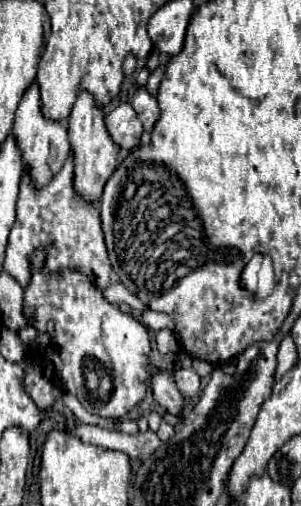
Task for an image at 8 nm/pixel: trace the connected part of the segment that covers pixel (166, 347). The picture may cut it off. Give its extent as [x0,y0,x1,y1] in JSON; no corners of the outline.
[157,329,179,353]

